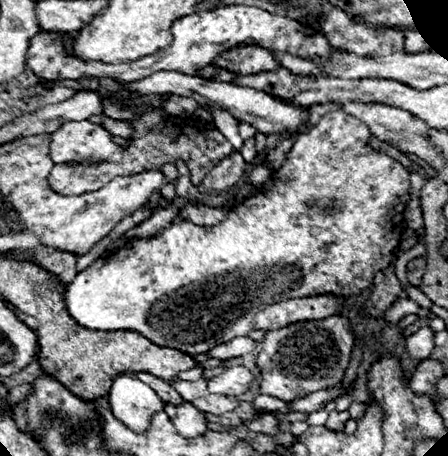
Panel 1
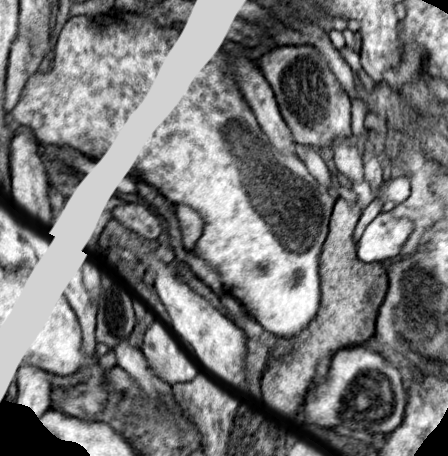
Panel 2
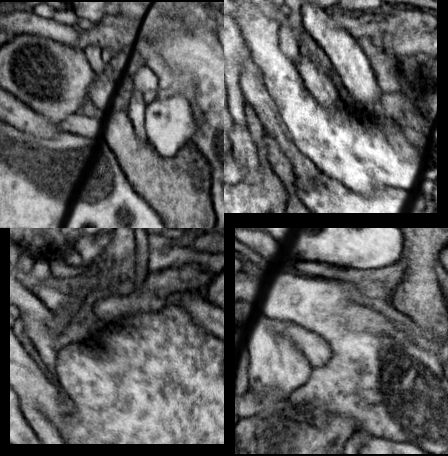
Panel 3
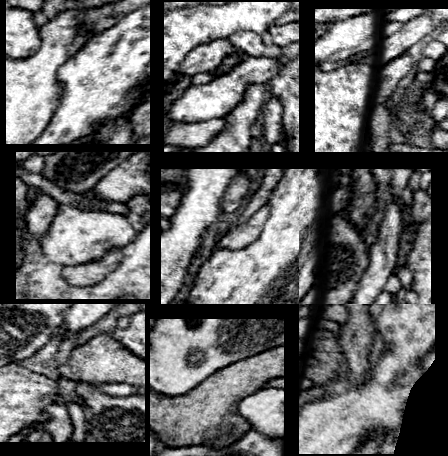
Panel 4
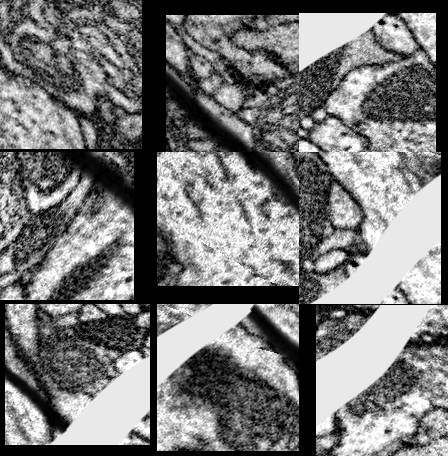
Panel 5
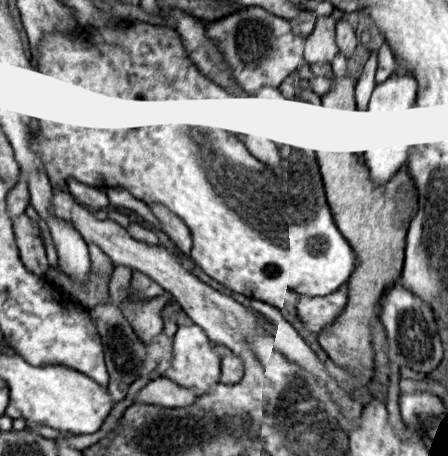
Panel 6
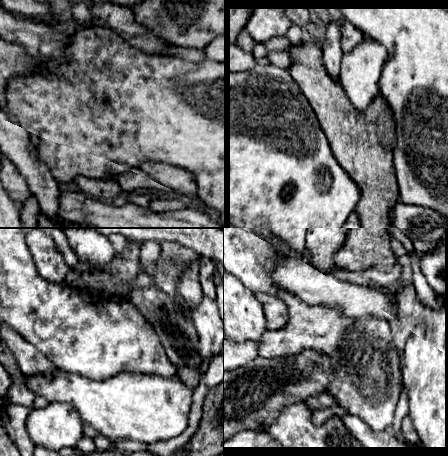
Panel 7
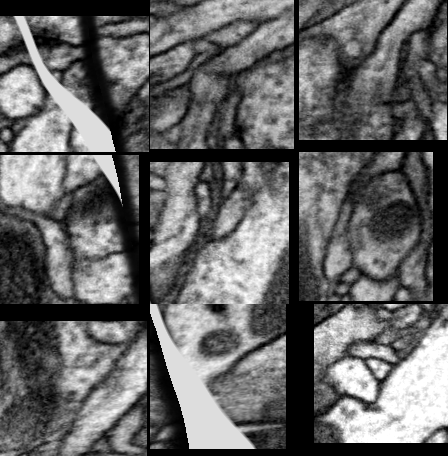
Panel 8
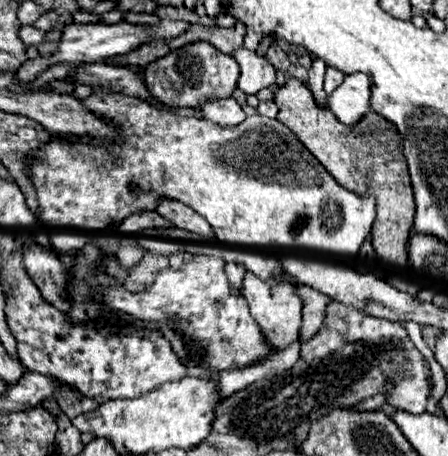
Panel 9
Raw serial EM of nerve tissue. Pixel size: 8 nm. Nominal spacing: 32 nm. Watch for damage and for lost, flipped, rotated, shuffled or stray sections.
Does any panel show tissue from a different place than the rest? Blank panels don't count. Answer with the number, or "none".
5

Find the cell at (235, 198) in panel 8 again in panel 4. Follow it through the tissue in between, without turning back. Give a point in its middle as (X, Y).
(248, 232)

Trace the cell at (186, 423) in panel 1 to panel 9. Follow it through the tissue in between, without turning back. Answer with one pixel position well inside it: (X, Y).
(334, 77)

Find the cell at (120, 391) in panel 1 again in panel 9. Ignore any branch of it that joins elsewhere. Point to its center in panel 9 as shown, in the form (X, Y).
(349, 102)

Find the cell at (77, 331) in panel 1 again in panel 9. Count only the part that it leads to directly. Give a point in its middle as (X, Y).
(369, 156)

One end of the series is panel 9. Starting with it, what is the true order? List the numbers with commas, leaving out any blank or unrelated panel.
9, 8, 7, 6, 4, 3, 2, 1

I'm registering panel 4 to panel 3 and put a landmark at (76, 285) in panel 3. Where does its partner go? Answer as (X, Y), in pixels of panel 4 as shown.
(404, 94)

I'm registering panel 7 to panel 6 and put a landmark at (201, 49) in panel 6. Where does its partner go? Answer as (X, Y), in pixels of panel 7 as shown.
(138, 33)

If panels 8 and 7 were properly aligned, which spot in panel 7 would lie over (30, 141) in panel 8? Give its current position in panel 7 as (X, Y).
(107, 420)

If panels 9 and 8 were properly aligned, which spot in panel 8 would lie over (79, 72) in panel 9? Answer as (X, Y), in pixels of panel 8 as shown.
(417, 111)

